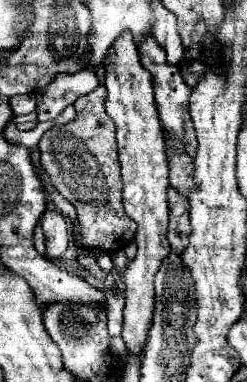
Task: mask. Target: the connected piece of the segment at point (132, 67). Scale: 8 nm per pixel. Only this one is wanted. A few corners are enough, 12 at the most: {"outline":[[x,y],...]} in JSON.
{"outline":[[123,31],[105,57],[123,205],[137,223],[123,339],[141,355],[169,253],[153,79]]}

